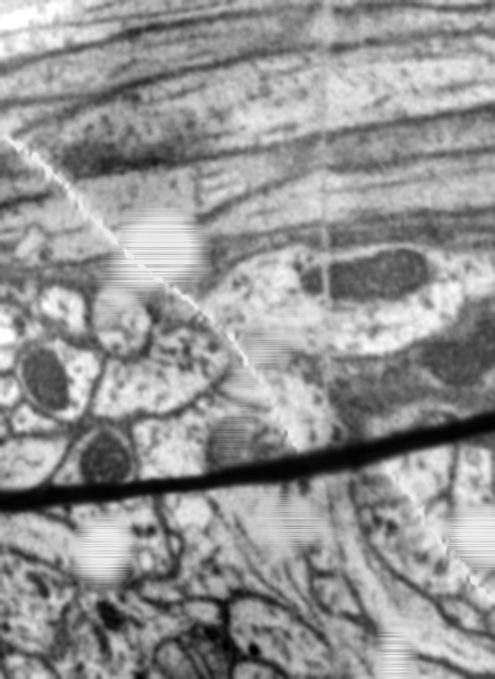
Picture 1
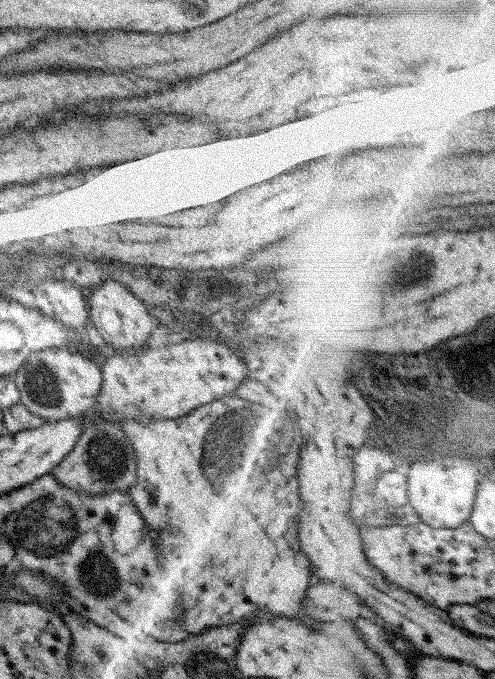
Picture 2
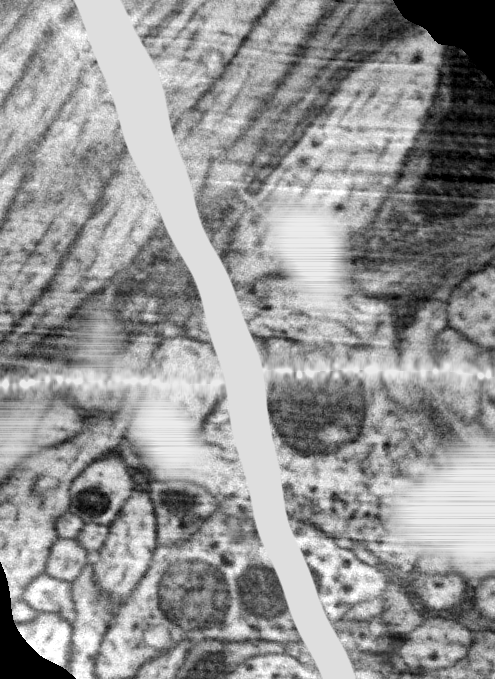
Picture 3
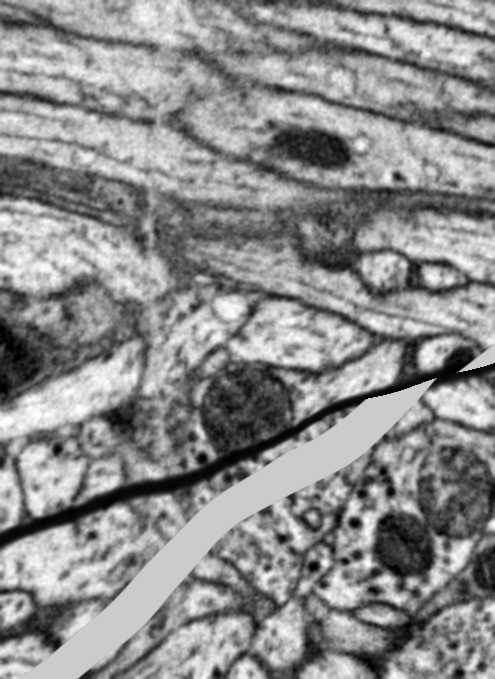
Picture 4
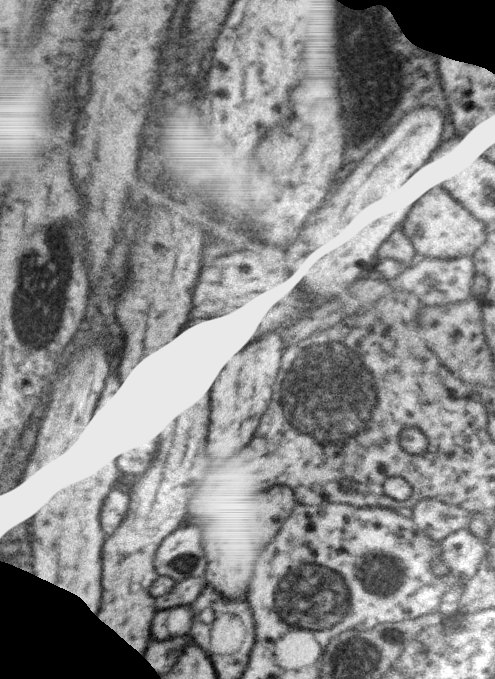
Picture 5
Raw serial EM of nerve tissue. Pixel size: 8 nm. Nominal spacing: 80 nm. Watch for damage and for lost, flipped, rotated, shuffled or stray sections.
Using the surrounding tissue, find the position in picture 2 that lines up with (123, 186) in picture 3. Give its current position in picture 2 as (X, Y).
(284, 190)

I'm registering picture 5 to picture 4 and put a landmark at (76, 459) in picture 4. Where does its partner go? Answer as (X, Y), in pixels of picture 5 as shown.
(424, 245)

